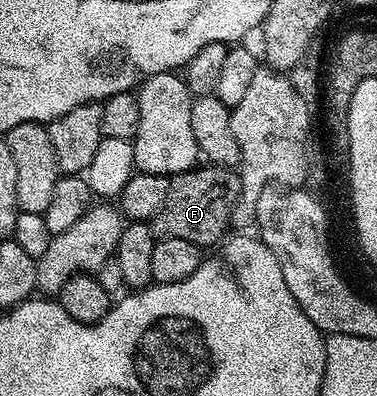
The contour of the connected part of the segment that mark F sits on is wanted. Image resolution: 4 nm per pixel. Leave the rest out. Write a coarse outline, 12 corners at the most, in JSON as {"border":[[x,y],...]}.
{"border":[[235,169],[170,178],[156,238],[224,240],[239,203]]}

